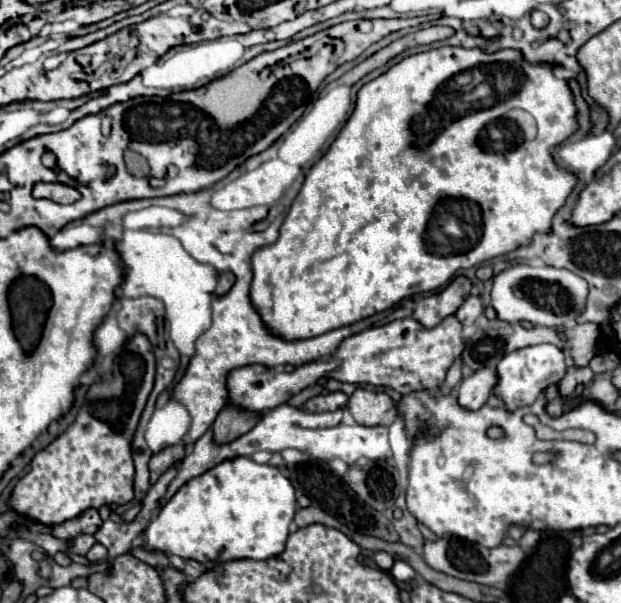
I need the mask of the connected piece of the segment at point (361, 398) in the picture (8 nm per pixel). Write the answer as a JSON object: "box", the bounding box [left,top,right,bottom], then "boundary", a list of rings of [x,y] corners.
{"box":[347,389,397,427],"boundary":[[[355,389],[347,401],[347,409],[359,425],[389,427],[397,419],[395,401],[387,393],[373,393],[367,389]]]}

